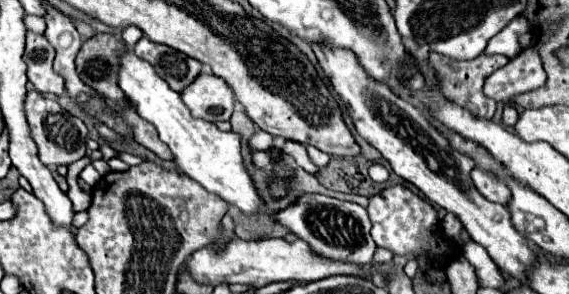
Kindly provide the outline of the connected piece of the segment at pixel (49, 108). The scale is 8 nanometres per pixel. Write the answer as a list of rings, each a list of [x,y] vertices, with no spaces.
[[[28,91],[28,95],[26,95],[26,117],[28,117],[30,131],[32,131],[32,139],[38,145],[40,161],[44,165],[48,165],[48,167],[66,165],[68,167],[70,163],[74,163],[86,155],[86,139],[88,139],[86,125],[82,123],[82,119],[64,111],[58,105],[58,101],[50,101],[36,91]]]

